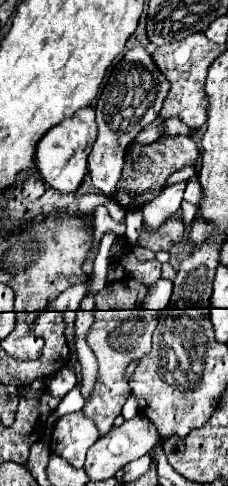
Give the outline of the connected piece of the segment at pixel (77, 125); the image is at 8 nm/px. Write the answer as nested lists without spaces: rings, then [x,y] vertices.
[[[91,106],[78,110],[58,126],[50,128],[36,146],[36,168],[46,184],[60,192],[76,192],[86,174],[86,158],[96,140],[95,111]]]

